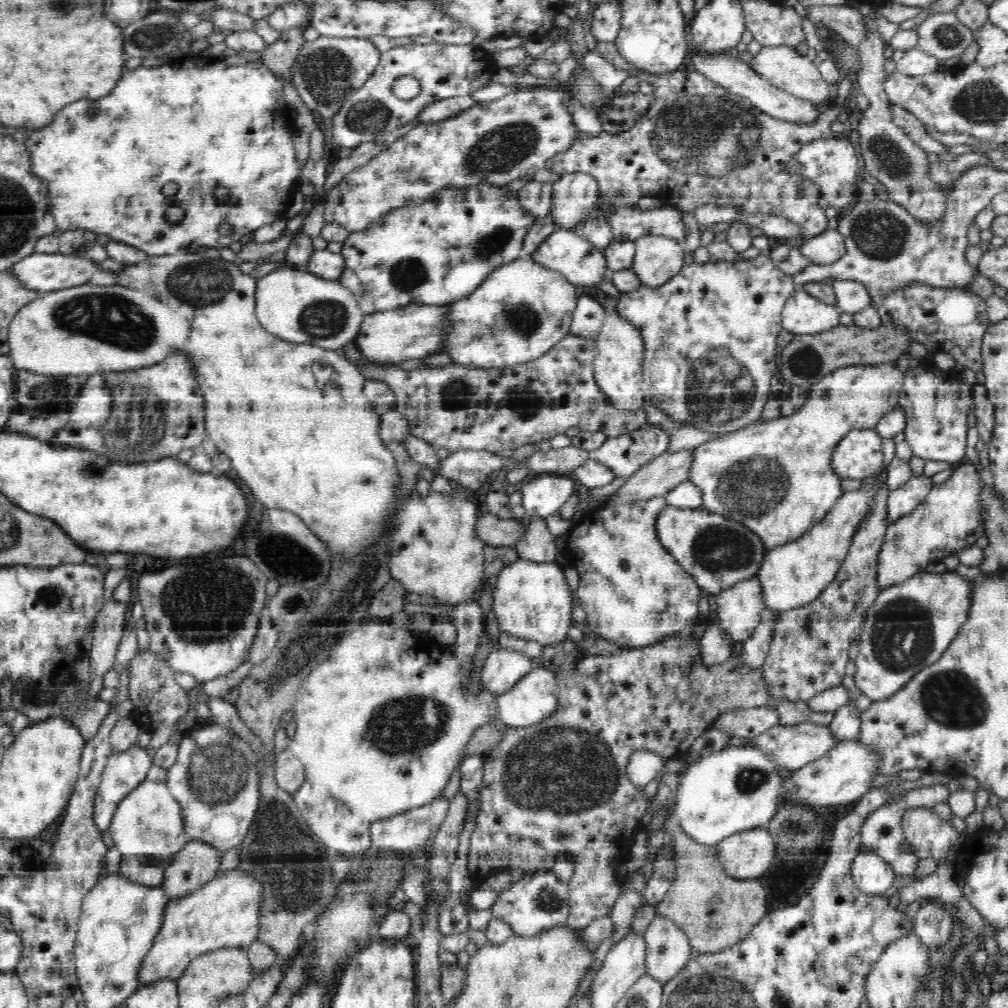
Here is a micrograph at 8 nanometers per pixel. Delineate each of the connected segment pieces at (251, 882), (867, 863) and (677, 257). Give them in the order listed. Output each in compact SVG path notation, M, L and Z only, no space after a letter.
M233 869L225 872L218 872L211 881L200 886L194 892L186 896L169 901L164 912L162 927L154 940L152 949L144 958L139 971L140 985L155 983L162 979L179 979L192 964L204 954L210 954L212 951L222 948L242 947L247 948L252 942L258 940L260 929L260 904L262 903L262 894L264 887L262 883L248 875L242 869Z
M864 850L853 858L850 874L860 891L876 898L886 892L897 877L888 861L876 853Z
M652 234L634 241L635 256L631 269L647 287L657 287L676 276L684 266L683 246L672 238Z

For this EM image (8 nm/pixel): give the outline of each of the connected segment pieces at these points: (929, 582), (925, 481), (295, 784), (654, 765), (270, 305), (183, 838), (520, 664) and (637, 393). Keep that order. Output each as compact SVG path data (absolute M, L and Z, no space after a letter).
M948 570L939 574L920 571L900 585L882 589L876 602L867 610L860 627L859 652L853 675L856 686L872 701L887 699L905 687L920 670L934 664L958 636L960 628L968 620L972 594L973 584L956 571Z
M913 476L913 478L904 486L896 488L888 496L887 509L888 521L894 523L913 512L918 504L922 503L924 498L932 489L931 478L926 476Z
M287 748L275 754L275 777L278 786L289 793L296 792L305 780L305 768Z
M639 750L634 752L629 758L626 775L630 781L642 789L651 780L656 778L662 766L668 760L662 760L662 757L651 750Z
M283 265L256 280L255 315L279 339L333 351L356 341L364 318L356 297L339 280L326 280L310 271Z
M146 779L118 803L108 831L124 858L132 854L148 854L146 850L152 850L154 856L170 856L189 841L180 803L174 799L165 782Z
M500 647L487 656L480 672L480 684L492 695L500 696L538 667L538 661L530 659L522 651Z
M616 312L606 315L595 340L598 352L594 359L594 376L609 403L620 411L635 411L645 403L643 392L643 338L638 328Z

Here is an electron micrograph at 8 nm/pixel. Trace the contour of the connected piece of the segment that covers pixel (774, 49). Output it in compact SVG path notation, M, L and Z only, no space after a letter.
M762 46L762 50L752 58L751 67L766 79L770 84L793 94L794 96L808 100L815 105L820 102L830 103L836 96L837 83L826 82L811 56L801 56L794 47L788 46Z

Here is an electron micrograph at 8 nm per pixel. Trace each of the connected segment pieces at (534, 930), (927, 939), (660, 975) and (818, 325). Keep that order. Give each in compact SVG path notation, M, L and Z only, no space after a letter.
M541 869L534 873L525 872L520 880L512 883L498 893L496 902L491 906L492 917L496 917L510 925L512 931L521 938L534 938L540 932L548 932L556 925L566 924L569 915L569 883L558 878L556 869Z
M925 899L917 910L913 923L913 933L928 948L943 947L952 936L953 917L944 907L937 907L930 899Z
M654 915L645 940L647 975L658 982L672 980L695 956L678 925L662 915Z
M798 288L784 305L782 326L794 335L815 335L840 325L841 310Z

